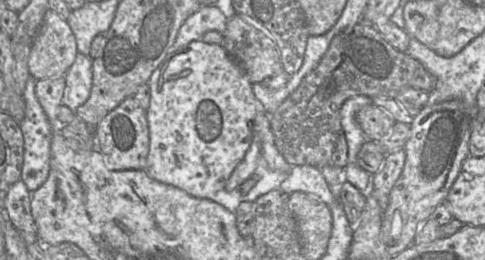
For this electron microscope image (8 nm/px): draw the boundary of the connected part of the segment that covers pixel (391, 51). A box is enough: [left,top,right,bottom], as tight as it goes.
[270,21,436,169]

